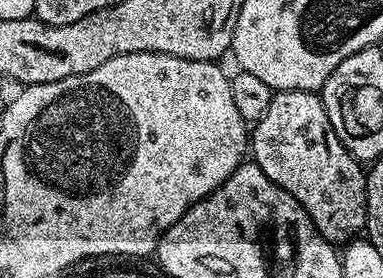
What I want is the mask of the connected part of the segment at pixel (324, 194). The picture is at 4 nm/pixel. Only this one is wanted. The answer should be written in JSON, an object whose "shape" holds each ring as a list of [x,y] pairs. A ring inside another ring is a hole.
{"shape":[[[279,90],[274,95],[268,112],[259,122],[253,123],[252,137],[248,142],[252,151],[252,161],[284,192],[292,195],[304,208],[312,224],[324,236],[324,240],[335,244],[345,244],[359,237],[366,228],[366,170],[363,163],[352,157],[348,148],[336,136],[332,120],[324,108],[321,97],[309,90]]]}

